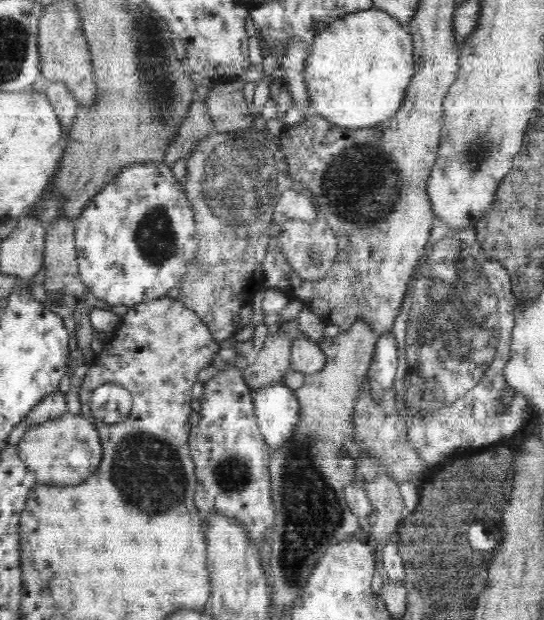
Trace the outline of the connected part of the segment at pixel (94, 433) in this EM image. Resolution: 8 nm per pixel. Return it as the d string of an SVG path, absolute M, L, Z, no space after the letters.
M63 413L58 419L30 426L19 443L20 458L32 470L39 484L47 486L75 486L82 484L103 459L103 446L96 426L80 414Z

